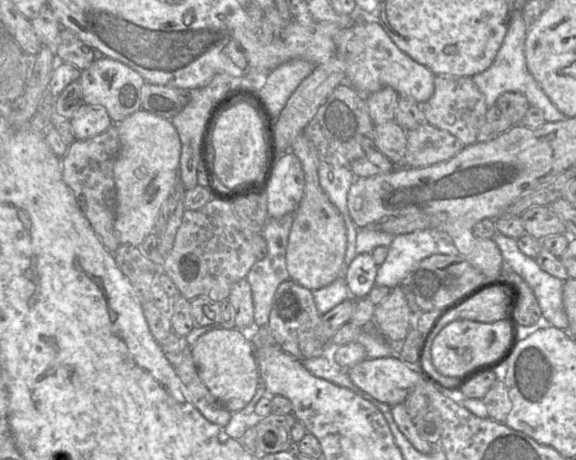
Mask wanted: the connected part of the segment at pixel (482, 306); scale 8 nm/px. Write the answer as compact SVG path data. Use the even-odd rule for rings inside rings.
M492 287L482 291L459 307L447 313L439 322L427 341L421 360L422 370L430 377L434 377L425 369L427 350L431 350L434 339L438 333L449 323L456 320L471 320L482 323L492 323L505 317L507 291L501 287Z

